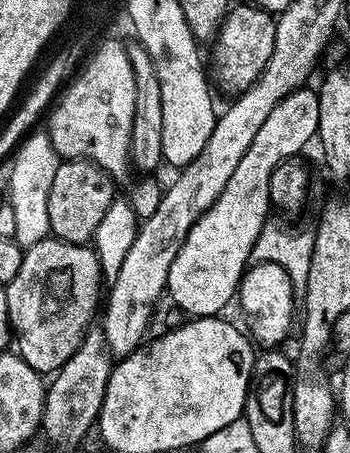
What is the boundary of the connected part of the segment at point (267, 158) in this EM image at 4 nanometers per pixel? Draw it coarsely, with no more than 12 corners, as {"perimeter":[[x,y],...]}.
{"perimeter":[[308,86],[258,126],[168,271],[185,317],[237,299],[270,219],[270,178],[319,130]]}

